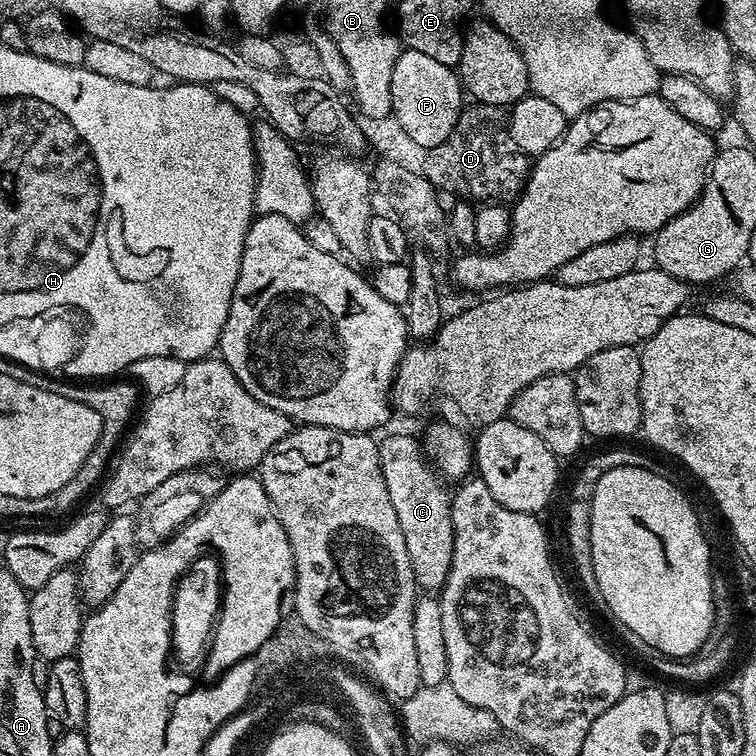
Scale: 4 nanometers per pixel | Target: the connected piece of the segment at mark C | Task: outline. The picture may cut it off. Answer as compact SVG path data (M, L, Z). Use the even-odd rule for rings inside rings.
M396 432L385 440L381 439L379 445L382 478L386 478L390 503L398 513L398 526L402 526L402 538L406 538L406 554L410 554L414 578L421 589L439 590L452 569L454 550L449 489L444 489L445 481L430 463L425 447L417 437L415 440L404 432Z

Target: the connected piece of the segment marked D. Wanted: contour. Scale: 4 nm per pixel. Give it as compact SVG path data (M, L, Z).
M491 106L465 107L452 136L427 153L423 175L437 190L444 188L456 198L511 205L520 199L530 175L530 157L510 138L505 113Z

